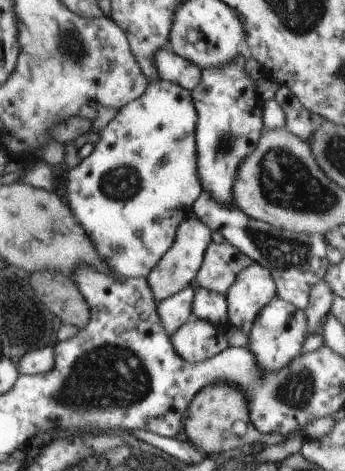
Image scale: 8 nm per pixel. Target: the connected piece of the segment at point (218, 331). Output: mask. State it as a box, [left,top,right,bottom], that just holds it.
[169,317,230,363]

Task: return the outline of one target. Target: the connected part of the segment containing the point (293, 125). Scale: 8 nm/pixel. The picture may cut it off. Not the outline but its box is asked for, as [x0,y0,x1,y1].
[275,86,315,144]

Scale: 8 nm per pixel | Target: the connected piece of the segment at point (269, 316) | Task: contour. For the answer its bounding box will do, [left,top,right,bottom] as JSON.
[246,297,308,373]

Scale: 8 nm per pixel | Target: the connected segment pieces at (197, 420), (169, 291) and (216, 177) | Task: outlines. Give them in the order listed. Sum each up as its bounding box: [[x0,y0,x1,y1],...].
[[182,381,264,454],[147,216,213,304],[191,51,264,207]]

